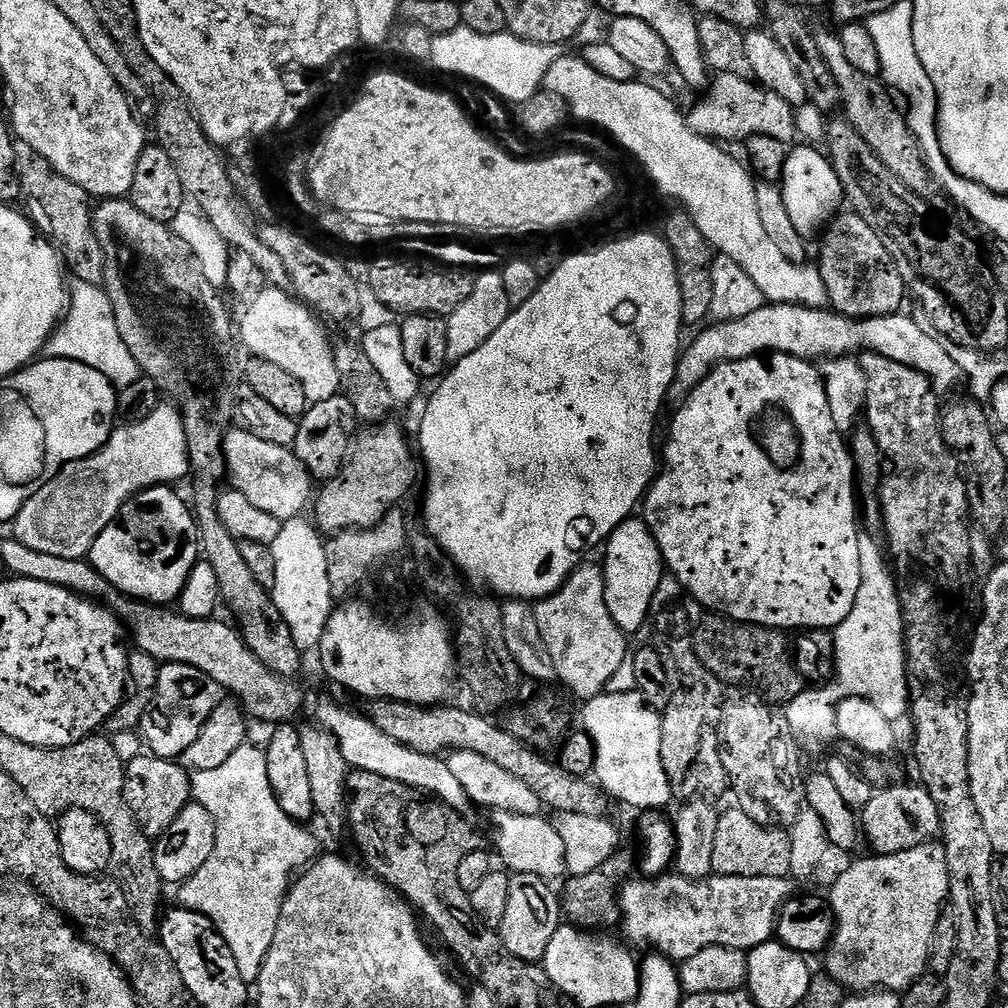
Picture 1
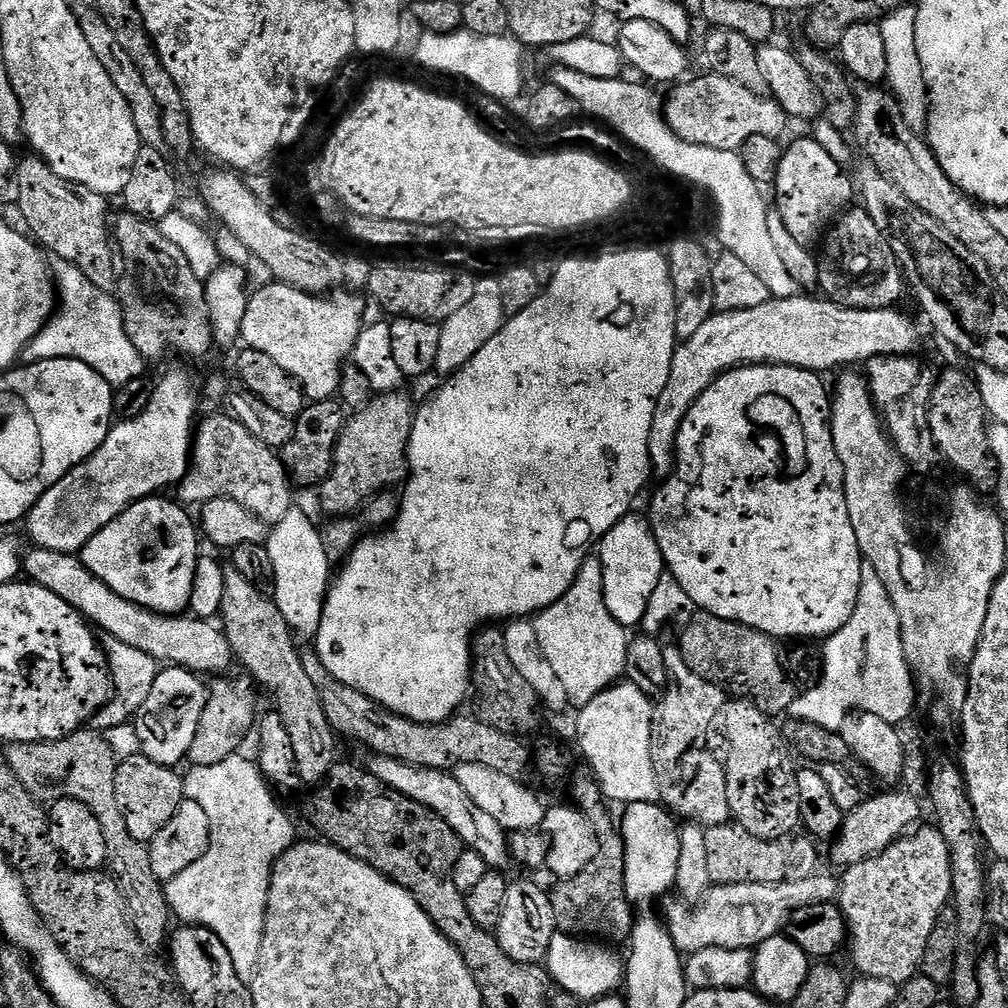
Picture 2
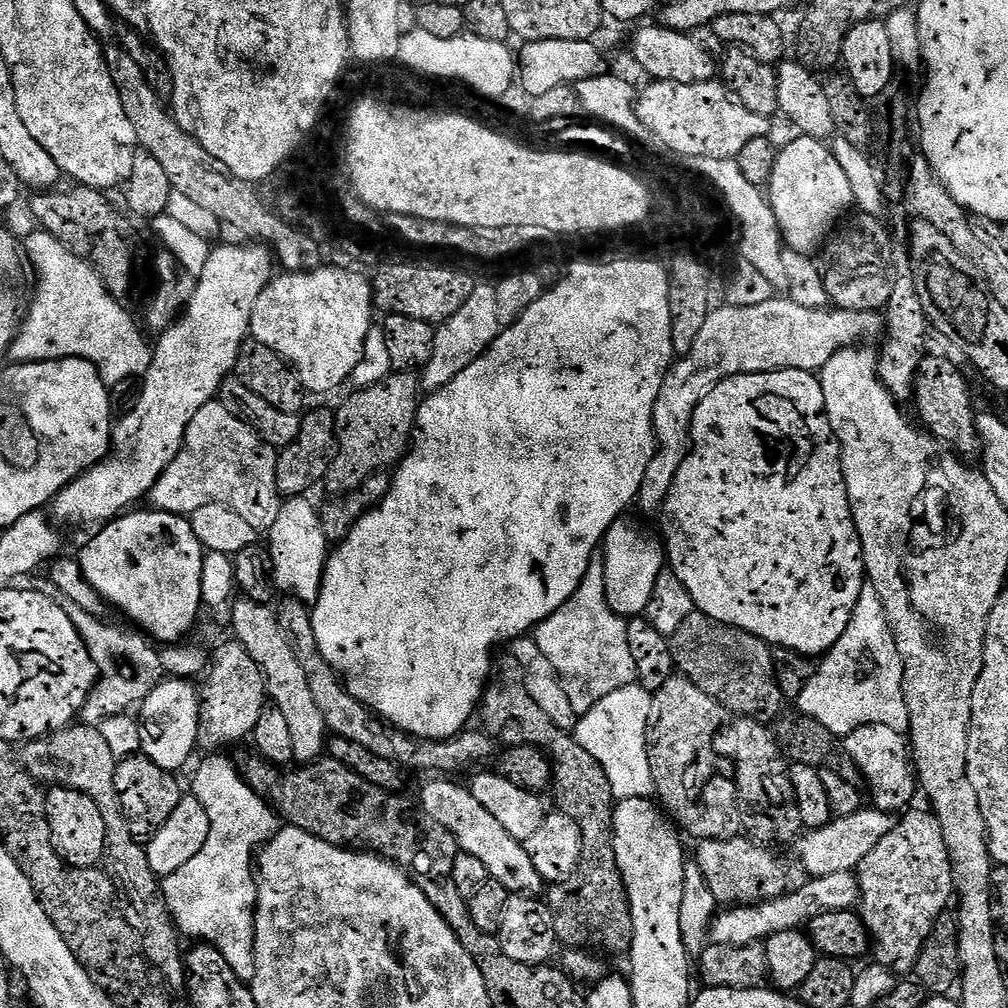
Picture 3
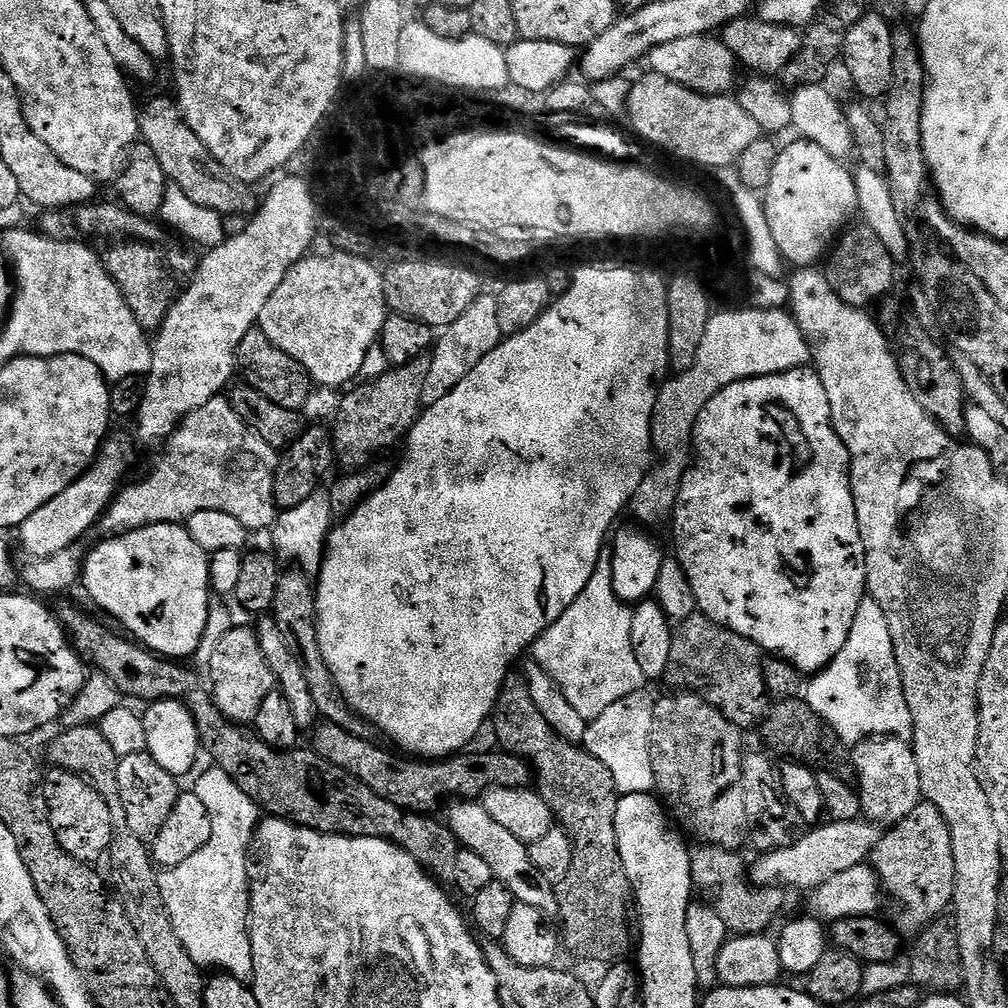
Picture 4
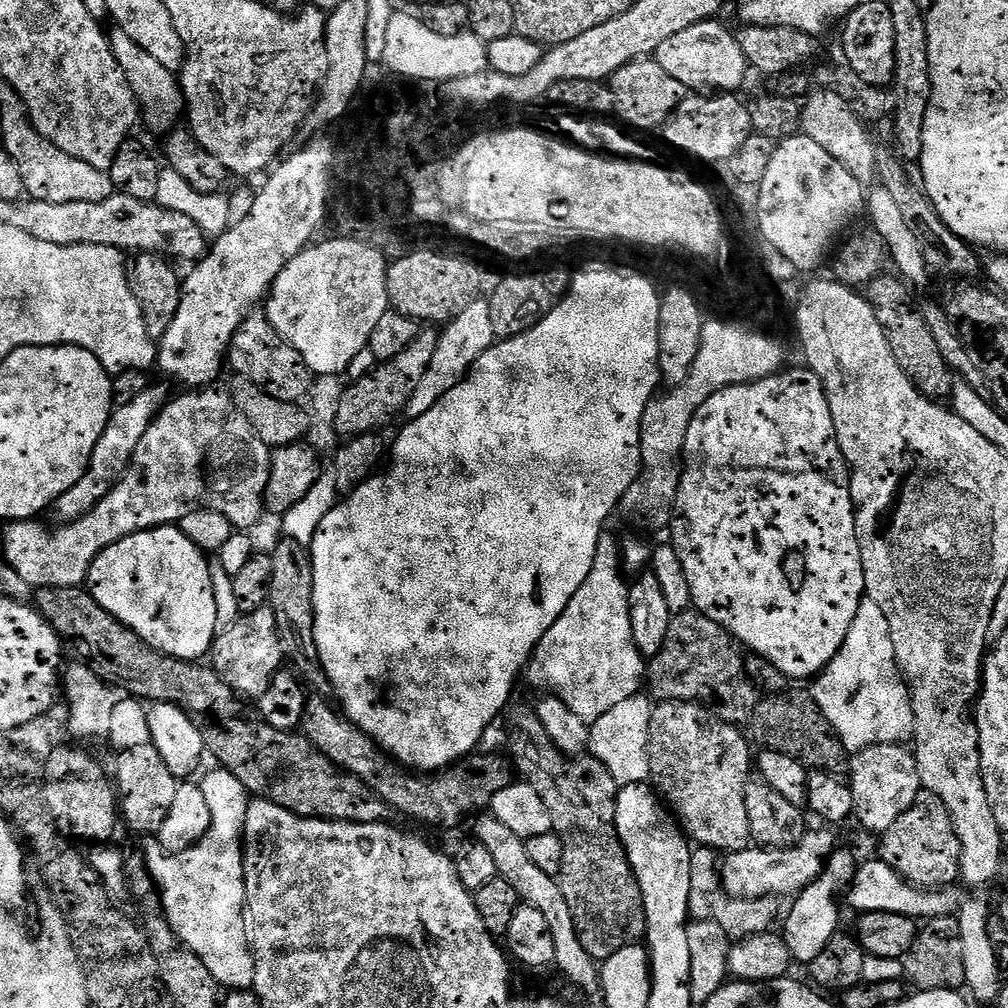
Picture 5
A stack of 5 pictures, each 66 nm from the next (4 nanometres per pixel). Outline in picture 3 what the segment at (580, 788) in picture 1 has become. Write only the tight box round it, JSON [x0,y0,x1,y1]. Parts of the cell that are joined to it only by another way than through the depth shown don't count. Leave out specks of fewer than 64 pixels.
[278,598,498,774]

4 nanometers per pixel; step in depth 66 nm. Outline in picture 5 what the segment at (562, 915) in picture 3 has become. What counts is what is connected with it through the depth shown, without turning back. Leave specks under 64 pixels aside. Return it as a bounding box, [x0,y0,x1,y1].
[508,710,648,962]

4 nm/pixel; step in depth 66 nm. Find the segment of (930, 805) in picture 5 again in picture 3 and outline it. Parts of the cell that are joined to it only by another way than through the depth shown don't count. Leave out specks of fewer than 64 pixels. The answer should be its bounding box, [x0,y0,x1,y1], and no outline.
[858,811,956,974]

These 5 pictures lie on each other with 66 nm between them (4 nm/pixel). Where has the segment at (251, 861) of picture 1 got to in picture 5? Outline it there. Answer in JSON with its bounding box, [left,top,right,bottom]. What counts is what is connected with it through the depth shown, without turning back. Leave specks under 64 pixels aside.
[146,767,256,990]

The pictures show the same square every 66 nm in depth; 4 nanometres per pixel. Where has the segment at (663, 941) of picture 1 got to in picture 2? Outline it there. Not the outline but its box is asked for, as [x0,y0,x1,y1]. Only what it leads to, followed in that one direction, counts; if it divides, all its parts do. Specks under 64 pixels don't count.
[667,875,840,954]

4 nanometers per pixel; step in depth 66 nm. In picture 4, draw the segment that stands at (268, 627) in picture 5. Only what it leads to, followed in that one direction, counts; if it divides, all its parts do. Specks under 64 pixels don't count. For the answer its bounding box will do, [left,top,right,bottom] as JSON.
[206,626,277,726]

